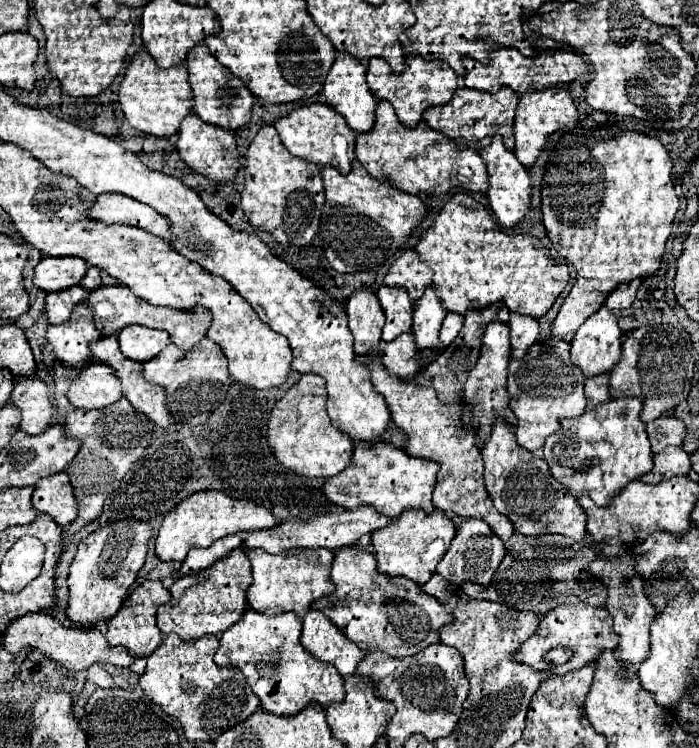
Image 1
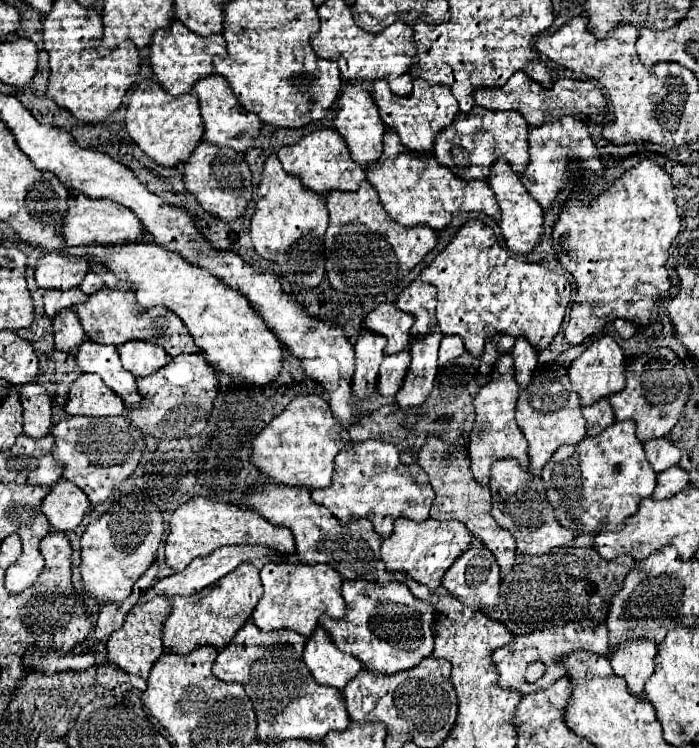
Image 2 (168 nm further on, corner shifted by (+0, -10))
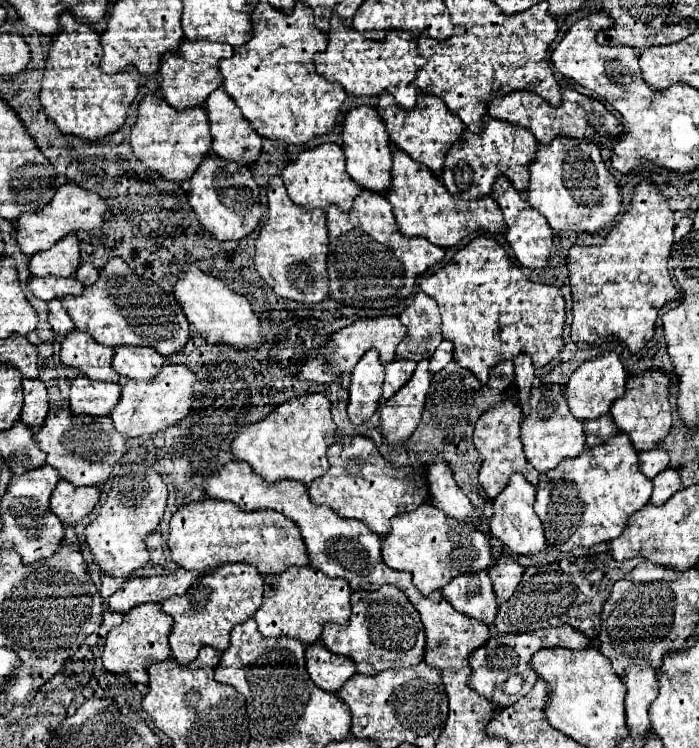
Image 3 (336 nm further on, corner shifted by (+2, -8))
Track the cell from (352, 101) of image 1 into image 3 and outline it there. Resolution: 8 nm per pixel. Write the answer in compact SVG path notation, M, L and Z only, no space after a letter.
M358 106L346 114L342 128L342 148L346 154L346 172L364 190L384 194L388 184L392 184L392 148L386 126L380 114L370 106Z

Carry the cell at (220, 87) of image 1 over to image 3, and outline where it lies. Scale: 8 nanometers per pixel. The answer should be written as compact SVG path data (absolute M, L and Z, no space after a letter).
M214 90L206 102L206 112L208 112L208 120L210 120L210 130L212 130L212 150L216 156L220 156L222 160L228 162L236 162L236 164L244 164L250 166L258 160L260 152L262 152L262 138L256 134L256 130L248 124L248 120L244 120L240 108L236 108L236 102L232 98L226 96L226 92Z

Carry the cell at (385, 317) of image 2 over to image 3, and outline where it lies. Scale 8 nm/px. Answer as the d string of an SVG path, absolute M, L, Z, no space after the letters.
M388 316L388 318L364 318L364 320L356 320L354 324L338 330L334 336L330 336L330 340L326 342L326 346L322 346L318 352L308 352L302 356L300 362L300 370L298 370L298 378L304 382L316 382L316 384L332 384L332 382L340 382L338 376L342 374L350 374L354 372L354 366L358 364L358 360L368 352L368 350L378 350L380 354L380 362L392 362L394 360L394 352L396 346L400 344L400 340L406 336L406 328L400 324L400 320L396 316Z

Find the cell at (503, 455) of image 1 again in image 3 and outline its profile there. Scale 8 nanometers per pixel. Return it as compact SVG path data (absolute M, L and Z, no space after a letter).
M514 474L510 478L510 484L500 492L498 498L494 498L494 516L490 520L490 534L498 538L506 548L522 556L532 556L546 548L542 522L532 510L534 498L536 498L536 488L522 474Z

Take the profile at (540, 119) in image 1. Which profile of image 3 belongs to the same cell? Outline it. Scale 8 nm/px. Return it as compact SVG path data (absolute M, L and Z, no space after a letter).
M566 136L556 138L548 146L538 146L536 160L530 164L530 186L526 196L532 208L536 208L558 234L596 234L618 216L622 206L620 190L606 168L598 146Z

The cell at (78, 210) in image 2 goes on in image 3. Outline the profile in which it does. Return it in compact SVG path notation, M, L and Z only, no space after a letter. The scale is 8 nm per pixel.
M64 184L56 190L52 200L38 212L24 212L16 222L16 242L22 254L32 256L38 250L48 250L54 246L60 238L64 238L70 232L92 232L100 230L102 224L112 218L112 214L106 208L106 202L96 196L94 192L88 192L76 184Z

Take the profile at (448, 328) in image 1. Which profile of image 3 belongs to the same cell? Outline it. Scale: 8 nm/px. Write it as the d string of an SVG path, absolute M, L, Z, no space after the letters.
M442 340L442 342L440 342L440 346L436 348L436 352L434 352L432 358L430 358L430 368L428 368L430 374L440 372L448 362L452 362L452 348L454 348L454 346L452 346L448 340Z

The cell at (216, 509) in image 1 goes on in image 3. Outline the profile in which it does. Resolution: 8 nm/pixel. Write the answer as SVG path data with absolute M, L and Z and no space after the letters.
M200 500L182 506L170 520L168 546L172 560L184 570L212 570L224 564L254 564L262 576L280 574L290 566L306 566L308 550L300 528L280 512L244 512L232 502Z

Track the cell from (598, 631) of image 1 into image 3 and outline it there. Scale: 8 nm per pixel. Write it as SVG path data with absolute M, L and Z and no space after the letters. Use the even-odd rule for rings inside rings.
M560 626L560 628L542 628L542 630L534 630L534 632L526 632L526 634L496 634L488 640L488 644L476 648L470 656L470 688L474 692L478 692L480 696L484 696L486 700L490 700L492 704L496 704L496 708L508 708L512 706L516 700L520 700L526 692L532 690L532 686L538 680L538 674L530 668L530 660L532 656L540 650L540 648L548 648L548 646L560 646L560 648L570 648L570 650L582 650L590 646L590 640L586 640L586 636L582 636L580 632L576 632L572 626ZM512 674L520 674L524 678L522 682L522 690L516 696L504 696L502 692L502 684L508 676Z

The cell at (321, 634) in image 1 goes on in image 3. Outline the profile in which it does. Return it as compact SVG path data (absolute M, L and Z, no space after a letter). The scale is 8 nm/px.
M316 642L306 646L306 670L318 688L334 694L356 674L356 664L346 656L332 654L322 642Z

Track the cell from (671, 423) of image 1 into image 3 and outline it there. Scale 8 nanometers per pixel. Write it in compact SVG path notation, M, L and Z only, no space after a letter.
M662 448L642 452L638 454L638 466L640 466L640 472L652 480L656 474L660 474L668 466L668 452L664 452Z

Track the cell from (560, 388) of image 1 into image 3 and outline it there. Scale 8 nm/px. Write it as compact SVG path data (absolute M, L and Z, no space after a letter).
M542 384L538 388L532 388L530 392L530 414L522 422L522 444L526 460L538 470L548 472L558 466L564 458L576 458L580 456L580 450L586 446L586 436L580 420L574 420L570 414L570 408L566 404L562 386L558 384Z

